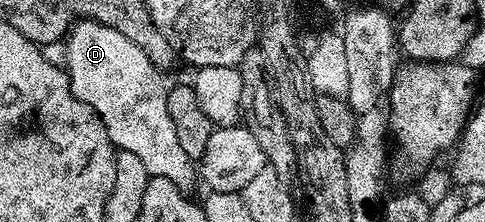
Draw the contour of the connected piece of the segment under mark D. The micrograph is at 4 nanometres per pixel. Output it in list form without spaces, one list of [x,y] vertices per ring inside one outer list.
[[[77,20],[66,37],[67,44],[66,71],[70,86],[77,98],[86,102],[86,106],[90,106],[98,114],[98,118],[102,118],[112,143],[119,151],[136,155],[142,166],[146,166],[149,176],[166,178],[169,182],[174,182],[178,190],[191,193],[196,180],[198,184],[198,164],[178,143],[178,133],[174,130],[174,121],[170,119],[170,109],[166,106],[169,85],[164,84],[163,78],[160,77],[163,76],[161,69],[150,62],[142,46],[130,42],[126,34],[118,34],[118,30],[102,26],[93,20]]]

